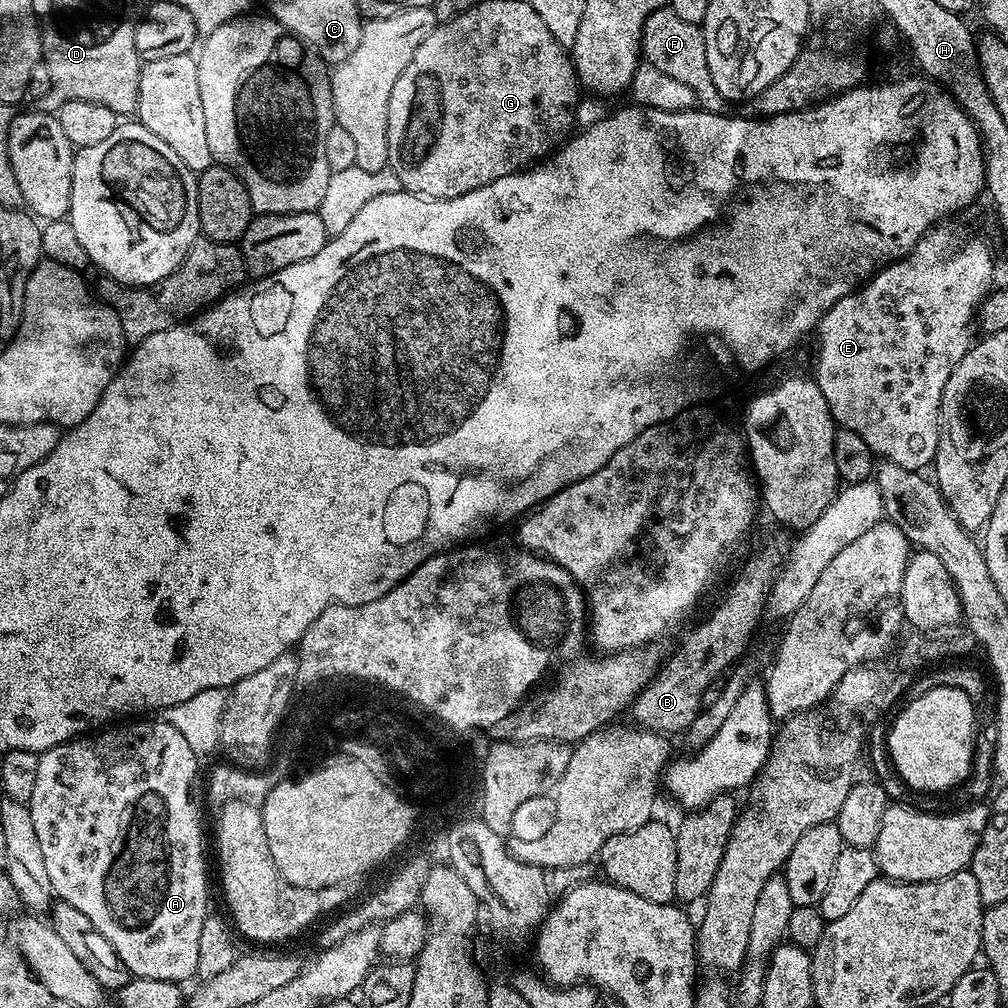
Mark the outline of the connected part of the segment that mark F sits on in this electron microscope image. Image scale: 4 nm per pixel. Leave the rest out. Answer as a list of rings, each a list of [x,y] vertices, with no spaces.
[[[672,7],[659,8],[646,18],[642,26],[642,42],[640,50],[643,59],[650,66],[658,66],[667,76],[683,82],[694,90],[699,107],[706,112],[724,112],[726,101],[722,94],[714,86],[710,78],[710,66],[706,66],[706,42],[704,41],[704,30],[701,25],[685,22],[674,14]]]

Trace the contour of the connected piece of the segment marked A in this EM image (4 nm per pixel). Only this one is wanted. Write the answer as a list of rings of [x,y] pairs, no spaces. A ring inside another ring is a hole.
[[[144,718],[139,722],[124,722],[119,726],[108,726],[103,730],[93,731],[91,734],[81,734],[74,740],[68,740],[65,744],[47,748],[44,752],[39,753],[39,757],[38,778],[34,782],[34,794],[30,794],[27,805],[30,810],[30,822],[34,822],[34,834],[38,834],[38,842],[42,845],[42,858],[46,862],[46,878],[50,878],[53,893],[63,903],[74,906],[77,910],[82,910],[82,914],[86,914],[86,918],[90,918],[90,922],[94,922],[98,934],[102,934],[102,938],[106,938],[106,942],[110,942],[110,946],[114,946],[118,958],[122,958],[122,962],[126,962],[128,971],[133,977],[177,982],[185,982],[184,980],[190,979],[191,976],[195,977],[197,975],[198,941],[202,935],[202,922],[206,922],[206,918],[210,915],[210,908],[208,908],[208,868],[204,865],[204,832],[200,829],[200,812],[196,809],[195,802],[192,801],[192,783],[196,780],[198,758],[194,754],[194,750],[190,750],[186,738],[182,738],[182,734],[178,734],[178,730],[174,730],[174,726],[167,724],[163,718]]]

